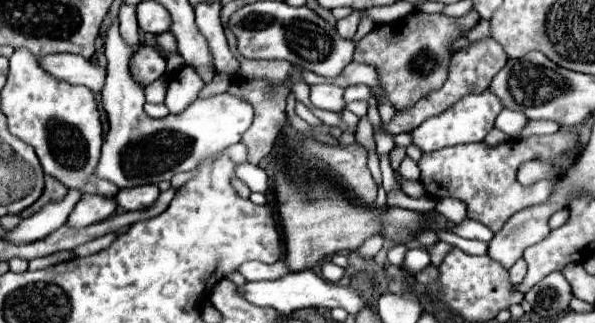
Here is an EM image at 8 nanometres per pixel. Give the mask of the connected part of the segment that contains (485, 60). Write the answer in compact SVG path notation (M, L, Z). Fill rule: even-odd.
M482 38L472 42L470 46L458 50L452 54L450 64L448 64L448 78L444 82L442 88L428 92L422 100L418 100L414 106L404 108L404 110L396 110L394 118L390 122L382 122L382 130L386 134L400 134L400 132L410 132L410 128L416 128L418 124L422 124L426 118L438 116L442 112L446 112L448 108L452 108L458 100L462 100L468 94L482 94L490 80L494 78L494 74L504 68L506 64L506 52L502 50L502 46L498 42L494 42L492 38Z

